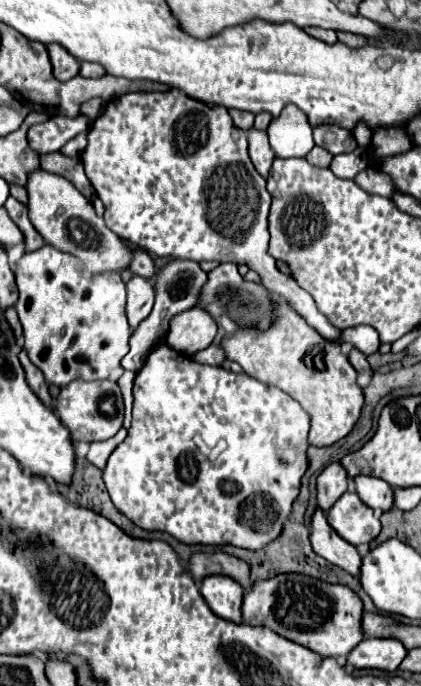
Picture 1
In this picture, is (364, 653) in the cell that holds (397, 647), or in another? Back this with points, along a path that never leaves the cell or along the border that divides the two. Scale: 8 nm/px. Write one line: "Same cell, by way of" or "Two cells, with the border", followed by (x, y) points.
Same cell, by way of (381, 646)

